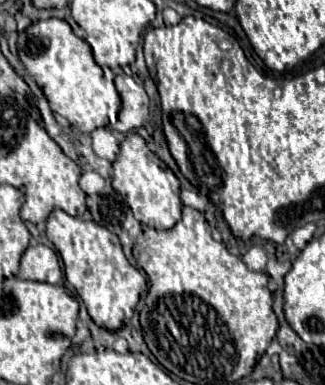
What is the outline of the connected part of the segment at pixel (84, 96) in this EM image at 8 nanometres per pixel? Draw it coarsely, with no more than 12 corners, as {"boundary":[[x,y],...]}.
{"boundary":[[65,20],[33,22],[19,58],[79,132],[119,112],[91,46]]}

